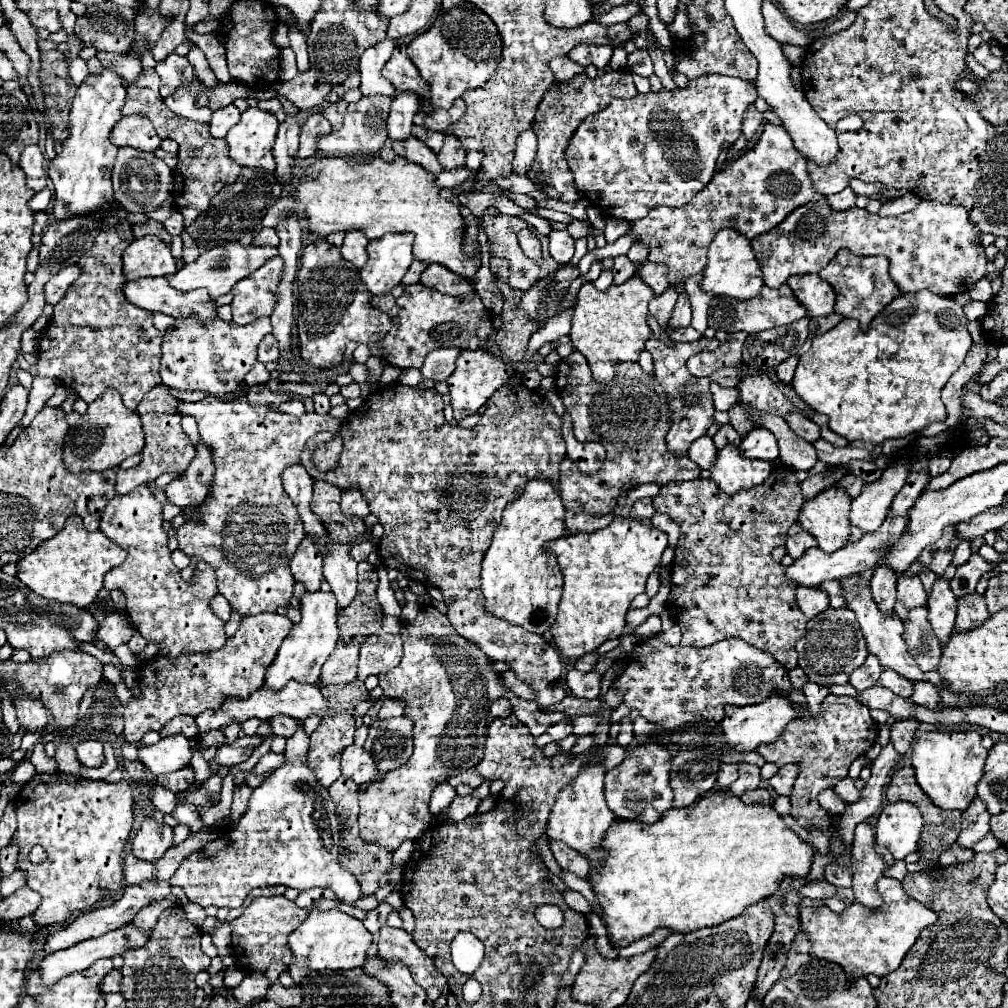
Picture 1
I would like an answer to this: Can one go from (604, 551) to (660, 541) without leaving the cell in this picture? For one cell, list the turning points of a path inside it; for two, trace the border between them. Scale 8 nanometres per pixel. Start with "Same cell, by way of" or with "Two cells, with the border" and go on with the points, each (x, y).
Same cell, by way of (602, 545), (640, 555)

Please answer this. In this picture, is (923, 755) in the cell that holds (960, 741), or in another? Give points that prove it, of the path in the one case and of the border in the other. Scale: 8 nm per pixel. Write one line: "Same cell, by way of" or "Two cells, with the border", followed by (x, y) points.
Same cell, by way of (944, 749)

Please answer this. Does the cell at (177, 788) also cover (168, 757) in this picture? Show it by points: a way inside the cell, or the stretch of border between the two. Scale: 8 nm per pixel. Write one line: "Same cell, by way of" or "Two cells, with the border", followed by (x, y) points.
Two cells, with the border (156, 777), (167, 773), (177, 772), (178, 770), (181, 770), (184, 766), (187, 766), (190, 763)

